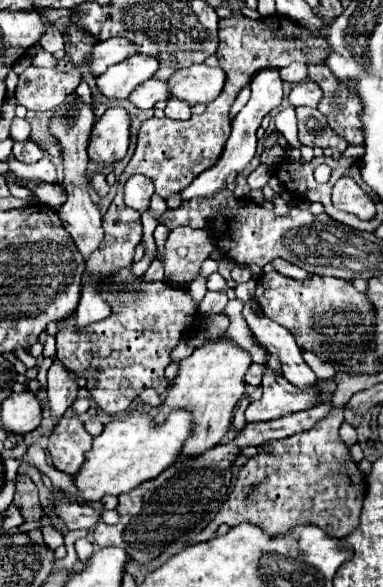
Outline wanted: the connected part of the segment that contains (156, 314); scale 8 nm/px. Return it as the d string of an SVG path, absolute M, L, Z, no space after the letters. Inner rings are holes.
M129 268L111 276L107 300L111 304L111 316L91 324L91 328L75 332L75 328L71 328L71 318L59 324L57 360L83 376L87 372L87 390L91 398L103 412L117 414L125 412L143 388L155 388L159 394L165 392L169 382L163 372L171 362L169 354L179 344L197 308L185 288L133 278Z

